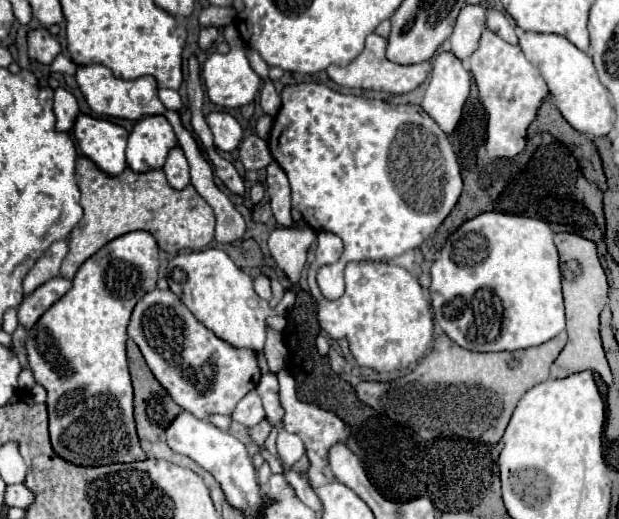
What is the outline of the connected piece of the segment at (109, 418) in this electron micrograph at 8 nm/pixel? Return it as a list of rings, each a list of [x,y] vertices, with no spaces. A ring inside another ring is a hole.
[[[131,231],[101,247],[77,271],[73,287],[55,301],[29,329],[27,357],[35,381],[47,389],[49,435],[57,455],[75,465],[109,465],[145,459],[133,423],[133,389],[129,379],[125,343],[127,323],[135,303],[155,289],[159,271],[159,245],[149,231]]]

